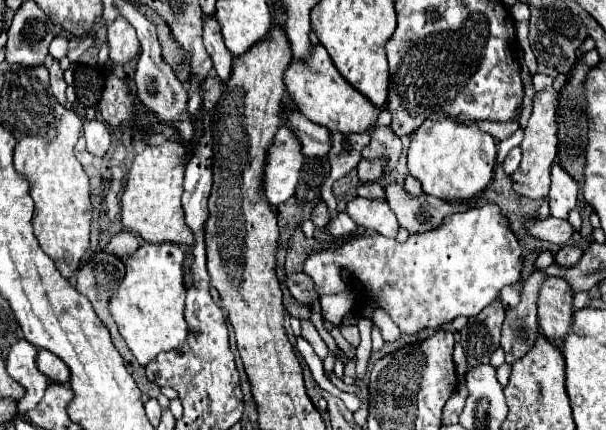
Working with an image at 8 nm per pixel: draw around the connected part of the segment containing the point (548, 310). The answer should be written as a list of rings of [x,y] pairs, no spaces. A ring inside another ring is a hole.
[[[546,277],[538,297],[538,319],[550,341],[560,341],[572,327],[572,295],[574,291],[562,277]]]

